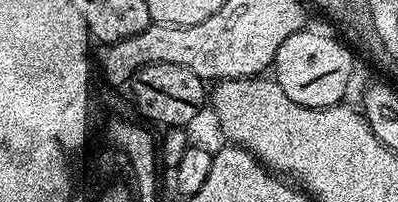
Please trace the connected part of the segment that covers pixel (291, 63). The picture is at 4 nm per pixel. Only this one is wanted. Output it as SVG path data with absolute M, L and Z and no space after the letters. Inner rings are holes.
M311 31L289 34L289 38L285 38L281 46L277 46L273 79L281 86L281 90L285 90L290 100L301 106L328 108L344 103L345 88L349 83L349 76L357 67L357 61L341 41L334 40L323 32Z

